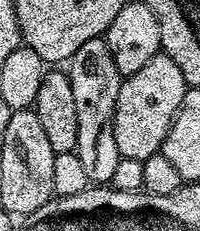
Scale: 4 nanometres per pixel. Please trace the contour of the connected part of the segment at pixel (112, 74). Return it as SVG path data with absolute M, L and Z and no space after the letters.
M103 36L89 38L89 42L84 42L77 49L77 54L73 54L70 60L66 61L65 71L73 88L77 110L77 142L74 151L81 158L85 174L89 174L92 185L110 185L113 170L117 170L117 162L121 158L115 145L113 126L117 94L121 90L124 77L119 75L117 62L113 62L113 54Z

